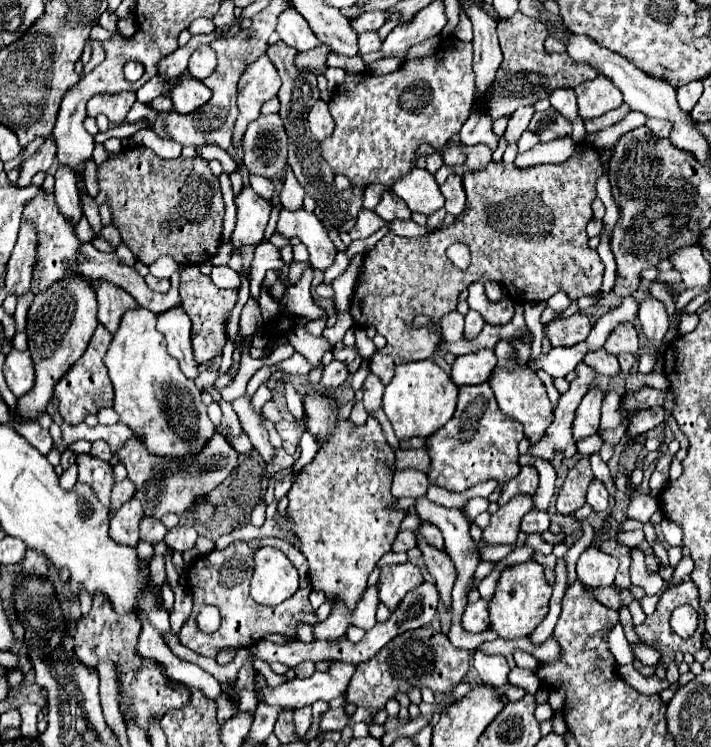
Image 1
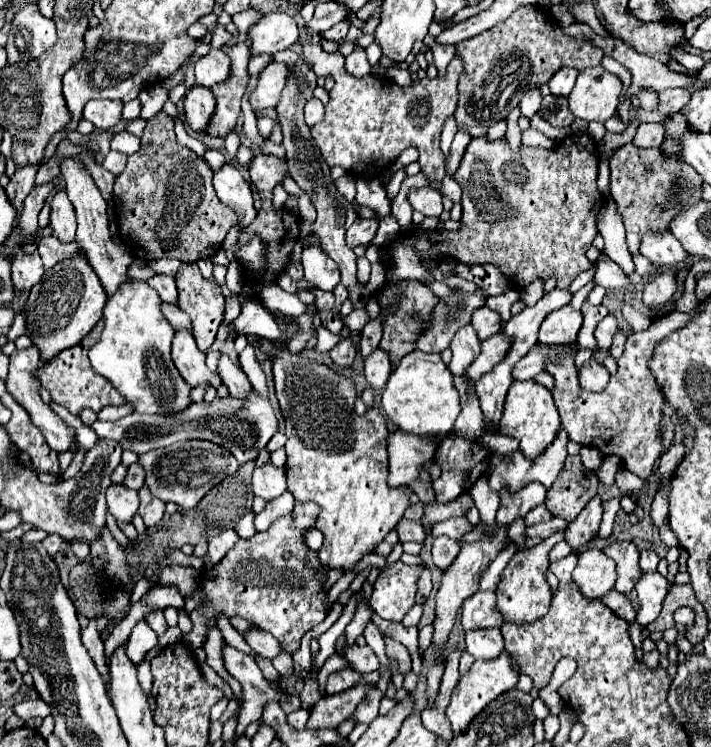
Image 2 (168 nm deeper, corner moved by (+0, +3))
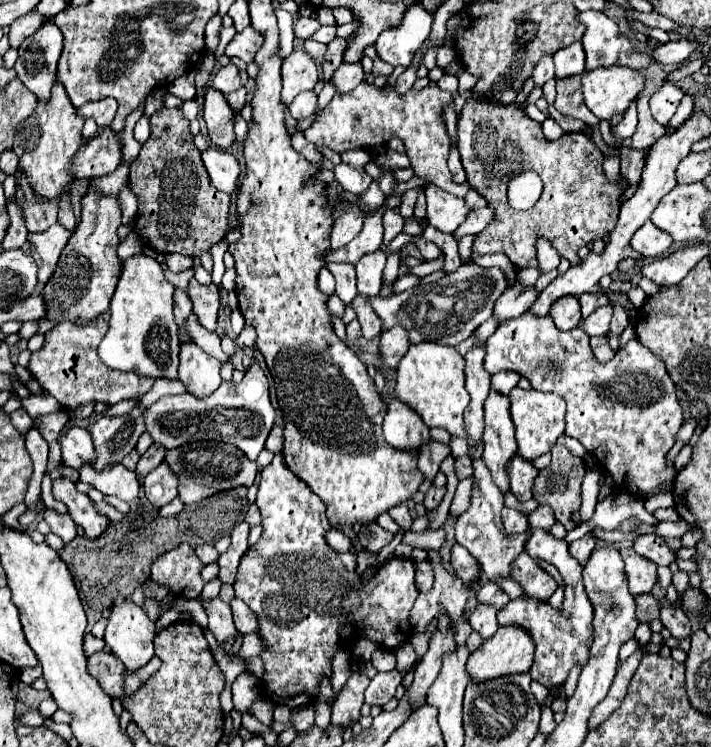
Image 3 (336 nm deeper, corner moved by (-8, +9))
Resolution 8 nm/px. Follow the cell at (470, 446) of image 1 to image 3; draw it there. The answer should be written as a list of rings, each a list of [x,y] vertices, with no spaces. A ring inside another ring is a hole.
[[[429,489],[429,491],[425,493],[425,501],[423,501],[425,509],[427,509],[427,511],[433,511],[433,509],[441,503],[443,495],[445,495],[445,489]]]

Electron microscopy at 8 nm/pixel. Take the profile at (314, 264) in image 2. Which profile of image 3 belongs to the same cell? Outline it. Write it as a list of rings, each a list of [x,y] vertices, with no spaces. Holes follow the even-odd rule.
[[[327,263],[327,269],[335,277],[335,295],[339,295],[345,305],[351,305],[359,293],[355,285],[355,267],[351,263]]]

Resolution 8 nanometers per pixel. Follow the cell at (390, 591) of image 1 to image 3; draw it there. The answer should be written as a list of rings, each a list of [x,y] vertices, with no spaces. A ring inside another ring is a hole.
[[[277,453],[273,461],[263,469],[261,483],[257,491],[255,505],[261,511],[263,535],[257,545],[253,545],[241,559],[235,597],[243,599],[249,609],[259,619],[259,631],[265,649],[259,655],[263,659],[263,693],[275,705],[287,705],[289,709],[299,709],[307,699],[315,699],[319,693],[319,683],[323,677],[331,677],[331,661],[339,649],[351,649],[357,639],[369,639],[387,649],[397,649],[411,637],[409,611],[419,595],[415,587],[415,563],[409,559],[393,557],[379,565],[375,575],[365,581],[357,575],[357,561],[351,553],[337,553],[327,545],[325,533],[331,529],[323,501],[283,463],[283,455]],[[347,623],[355,625],[351,639],[341,637],[341,627]]]

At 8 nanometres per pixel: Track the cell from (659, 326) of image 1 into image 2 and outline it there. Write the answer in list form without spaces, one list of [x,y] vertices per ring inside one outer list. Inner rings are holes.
[[[661,273],[661,275],[657,275],[653,281],[649,281],[645,285],[643,305],[649,307],[651,311],[661,311],[665,307],[665,303],[669,303],[669,299],[673,297],[675,289],[677,289],[675,275]]]

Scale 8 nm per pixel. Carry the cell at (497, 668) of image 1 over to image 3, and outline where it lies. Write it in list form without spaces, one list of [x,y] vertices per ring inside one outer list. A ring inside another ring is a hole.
[[[477,605],[475,611],[473,611],[471,617],[469,617],[469,625],[471,625],[475,631],[479,631],[483,639],[489,639],[489,637],[499,629],[495,607]]]

